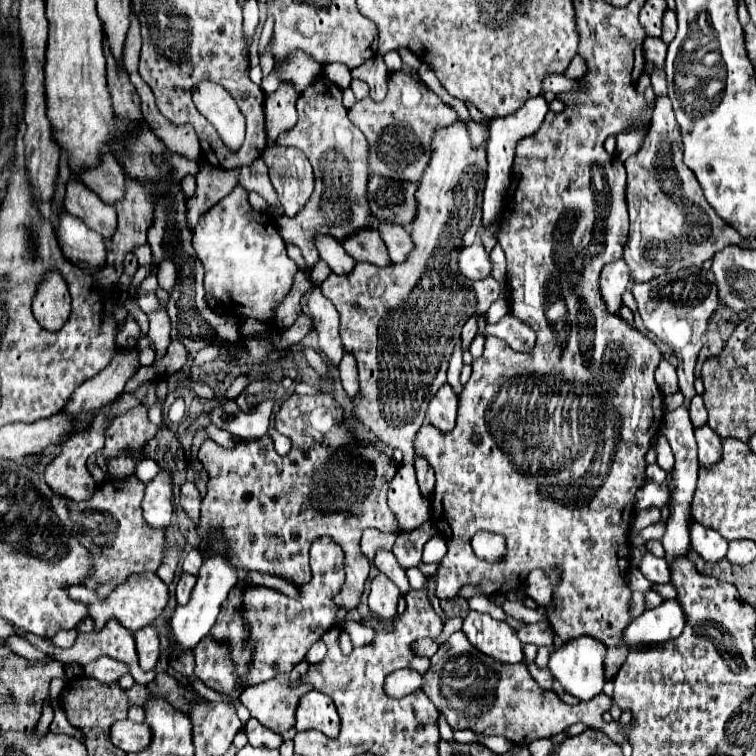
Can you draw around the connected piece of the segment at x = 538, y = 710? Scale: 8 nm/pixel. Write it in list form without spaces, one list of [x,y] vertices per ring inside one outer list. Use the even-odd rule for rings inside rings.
[[[461,630],[453,632],[451,638],[443,646],[439,646],[435,656],[431,658],[431,668],[423,678],[425,678],[425,694],[437,706],[437,710],[447,716],[447,722],[453,730],[473,730],[473,732],[479,732],[479,734],[485,734],[485,736],[505,736],[513,744],[527,746],[533,740],[551,738],[551,736],[563,732],[565,728],[569,728],[575,722],[585,722],[589,726],[605,730],[605,734],[617,744],[627,742],[627,734],[619,732],[619,722],[609,722],[609,724],[603,722],[603,714],[613,704],[609,696],[597,694],[589,702],[579,702],[577,706],[569,706],[569,704],[561,702],[559,696],[553,690],[541,688],[531,678],[531,674],[529,674],[529,670],[525,668],[523,662],[503,664],[503,662],[495,662],[493,658],[487,658],[485,654],[479,654],[479,650],[475,650],[471,646],[471,642],[467,640],[467,636]]]

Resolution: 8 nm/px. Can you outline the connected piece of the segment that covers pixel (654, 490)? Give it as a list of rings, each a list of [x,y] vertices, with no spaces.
[[[669,478],[661,484],[645,482],[645,486],[637,492],[637,508],[663,508],[669,502]]]

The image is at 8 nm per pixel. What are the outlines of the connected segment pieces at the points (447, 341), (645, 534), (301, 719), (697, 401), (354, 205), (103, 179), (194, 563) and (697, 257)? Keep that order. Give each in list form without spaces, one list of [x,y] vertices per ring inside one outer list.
[[[461,120],[453,126],[441,128],[433,140],[431,162],[421,178],[417,190],[417,216],[411,224],[411,238],[415,248],[407,262],[393,264],[387,268],[377,268],[369,262],[357,262],[349,276],[331,274],[323,284],[321,292],[329,298],[341,318],[341,340],[345,352],[353,354],[359,368],[361,392],[355,402],[357,418],[385,444],[403,450],[403,466],[389,484],[389,508],[397,514],[397,522],[405,530],[415,530],[431,516],[431,502],[421,496],[413,466],[413,440],[417,430],[423,424],[427,406],[437,390],[447,380],[447,366],[455,346],[461,340],[461,330],[471,316],[481,316],[489,306],[499,298],[499,282],[489,278],[483,286],[473,286],[469,278],[459,274],[457,256],[463,246],[471,246],[477,238],[481,226],[481,204],[483,204],[483,186],[487,178],[487,158],[485,148],[473,150],[469,134]]]
[[[657,522],[657,524],[649,526],[649,528],[643,528],[643,530],[639,532],[639,536],[641,536],[643,542],[647,544],[649,540],[659,540],[659,538],[663,536],[663,532],[665,532],[665,524],[663,524],[663,522]]]
[[[317,690],[305,694],[297,708],[295,728],[297,732],[319,730],[327,738],[337,738],[339,736],[339,714],[331,698],[327,698],[327,694],[323,696]]]
[[[695,396],[691,402],[691,422],[693,422],[693,428],[707,424],[707,410],[703,406],[702,396]]]
[[[315,78],[311,82],[309,88],[305,88],[297,100],[297,112],[299,112],[299,120],[295,124],[295,128],[279,134],[277,144],[281,146],[295,146],[299,150],[305,152],[305,156],[309,158],[311,166],[313,166],[313,174],[315,174],[315,190],[307,202],[307,206],[293,218],[289,216],[279,216],[275,226],[281,234],[281,238],[285,242],[295,244],[301,252],[303,258],[307,262],[307,266],[311,268],[317,260],[319,260],[319,252],[315,246],[315,236],[331,236],[337,242],[343,242],[343,238],[351,238],[351,234],[355,230],[365,230],[367,226],[375,228],[373,224],[373,214],[367,210],[367,178],[371,176],[369,172],[369,146],[367,140],[363,136],[361,130],[357,130],[349,118],[347,118],[347,110],[341,102],[341,88],[337,84],[333,84],[327,78]]]
[[[107,152],[101,158],[103,162],[99,162],[99,168],[95,170],[87,170],[87,174],[83,174],[85,184],[103,200],[103,204],[111,204],[115,206],[115,202],[123,200],[123,190],[125,190],[125,170],[121,164],[117,164],[117,160]]]
[[[195,548],[195,550],[191,550],[191,552],[185,556],[185,560],[183,560],[183,570],[185,570],[187,574],[197,576],[197,574],[199,574],[199,566],[201,566],[201,564],[203,564],[201,552]]]
[[[667,96],[657,98],[645,142],[639,152],[625,162],[625,168],[631,228],[623,260],[631,268],[631,278],[635,282],[649,282],[663,274],[701,266],[725,246],[745,242],[735,230],[719,220],[715,210],[707,204],[695,174],[685,166],[681,156],[679,124]]]

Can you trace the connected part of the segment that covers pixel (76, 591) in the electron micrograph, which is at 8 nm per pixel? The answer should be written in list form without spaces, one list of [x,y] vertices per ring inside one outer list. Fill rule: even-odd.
[[[153,572],[129,576],[127,582],[125,582],[123,586],[115,588],[115,590],[109,594],[107,600],[101,600],[101,598],[95,594],[95,590],[89,590],[89,588],[85,588],[85,586],[71,586],[71,588],[67,588],[67,592],[69,592],[71,598],[81,600],[81,602],[85,602],[85,604],[89,606],[89,612],[91,612],[91,616],[95,618],[94,632],[99,632],[101,628],[103,628],[103,624],[105,624],[111,616],[115,616],[125,628],[129,628],[129,630],[135,632],[135,630],[139,630],[139,628],[143,628],[143,626],[149,626],[155,618],[159,618],[161,612],[163,612],[163,608],[165,608],[167,602],[169,602],[169,588],[167,588],[167,584],[165,584],[157,574],[153,574]]]

